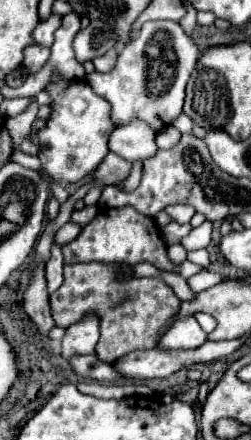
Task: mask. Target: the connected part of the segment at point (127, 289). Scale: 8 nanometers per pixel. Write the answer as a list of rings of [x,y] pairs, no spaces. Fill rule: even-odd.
[[[78,263],[64,267],[62,287],[50,295],[50,311],[58,327],[70,327],[82,319],[88,311],[100,315],[100,341],[98,357],[106,363],[136,351],[152,349],[166,333],[168,321],[178,313],[180,299],[174,295],[172,287],[162,285],[158,277],[142,279],[142,285],[132,285],[130,281],[118,283],[118,275],[128,275],[130,269],[124,265],[104,265],[104,263]]]

